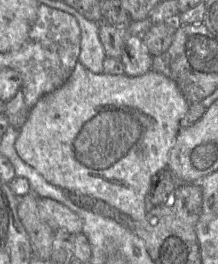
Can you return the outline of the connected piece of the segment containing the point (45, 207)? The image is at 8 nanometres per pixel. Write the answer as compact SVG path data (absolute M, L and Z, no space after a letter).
M38 198L38 210L42 220L54 231L62 229L70 234L82 233L82 219L63 204L49 198Z

